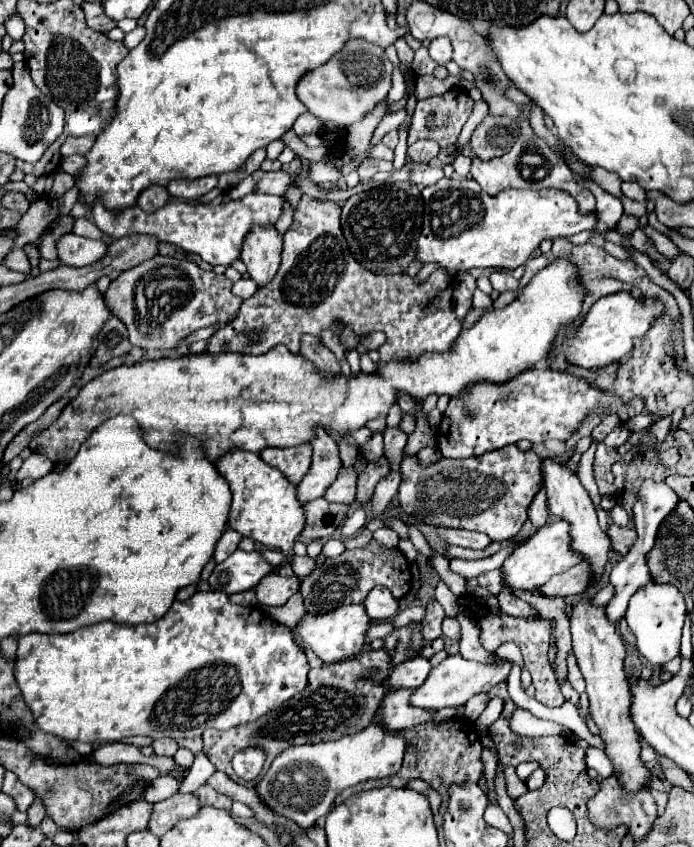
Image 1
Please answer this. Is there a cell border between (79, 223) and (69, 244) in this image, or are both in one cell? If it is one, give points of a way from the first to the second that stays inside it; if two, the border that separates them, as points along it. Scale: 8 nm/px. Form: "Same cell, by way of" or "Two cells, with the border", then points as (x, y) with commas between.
Two cells, with the border (72, 232), (73, 234), (83, 236), (84, 238), (90, 238), (91, 240), (107, 240)

